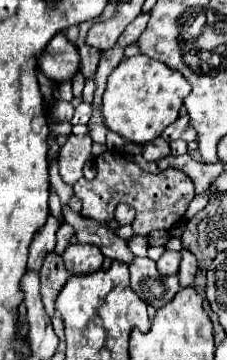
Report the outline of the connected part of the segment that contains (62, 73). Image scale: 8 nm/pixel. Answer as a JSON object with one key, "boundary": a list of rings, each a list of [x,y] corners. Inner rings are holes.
{"boundary":[[[57,33],[39,55],[37,65],[51,81],[71,79],[79,71],[77,47],[73,47],[63,33]]]}

